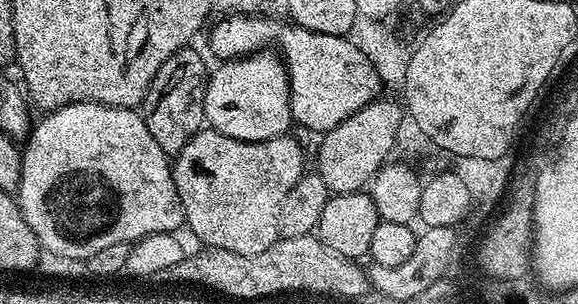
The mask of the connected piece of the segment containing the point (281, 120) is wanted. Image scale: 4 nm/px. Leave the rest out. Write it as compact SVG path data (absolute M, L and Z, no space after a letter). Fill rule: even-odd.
M274 51L224 60L218 67L210 73L206 86L205 120L210 127L234 140L277 138L292 127L287 66Z

